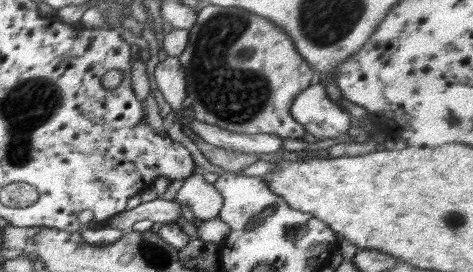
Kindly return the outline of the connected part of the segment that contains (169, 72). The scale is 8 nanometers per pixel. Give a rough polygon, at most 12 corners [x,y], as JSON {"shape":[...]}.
{"shape":[[177,57],[160,61],[155,83],[182,115],[187,76]]}

